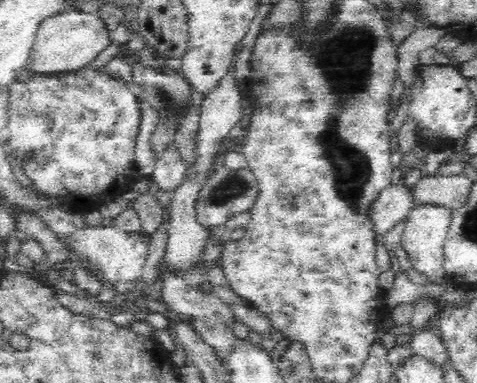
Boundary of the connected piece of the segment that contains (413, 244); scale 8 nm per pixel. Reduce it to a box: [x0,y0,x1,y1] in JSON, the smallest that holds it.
[402,204,453,282]

